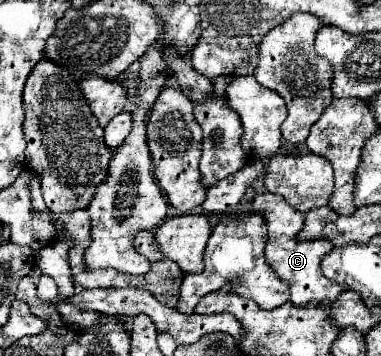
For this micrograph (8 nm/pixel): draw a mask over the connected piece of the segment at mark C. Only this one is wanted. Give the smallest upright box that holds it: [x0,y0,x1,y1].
[251,191,343,307]

